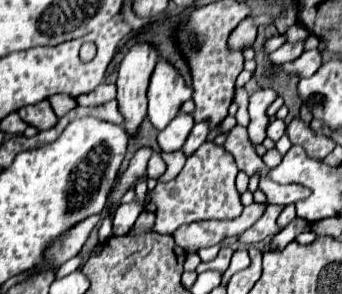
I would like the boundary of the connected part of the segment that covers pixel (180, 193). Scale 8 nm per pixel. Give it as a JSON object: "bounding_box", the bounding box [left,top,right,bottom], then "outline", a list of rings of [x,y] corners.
{"bounding_box":[149,142,243,234],"outline":[[[213,142],[201,144],[201,148],[195,152],[195,156],[189,156],[185,168],[181,174],[165,184],[157,184],[153,192],[149,192],[149,198],[155,202],[155,226],[153,230],[159,234],[173,234],[179,226],[199,222],[199,220],[231,220],[237,218],[243,210],[239,192],[235,188],[237,178],[235,160],[231,154],[227,154],[221,146],[215,146]]]}

